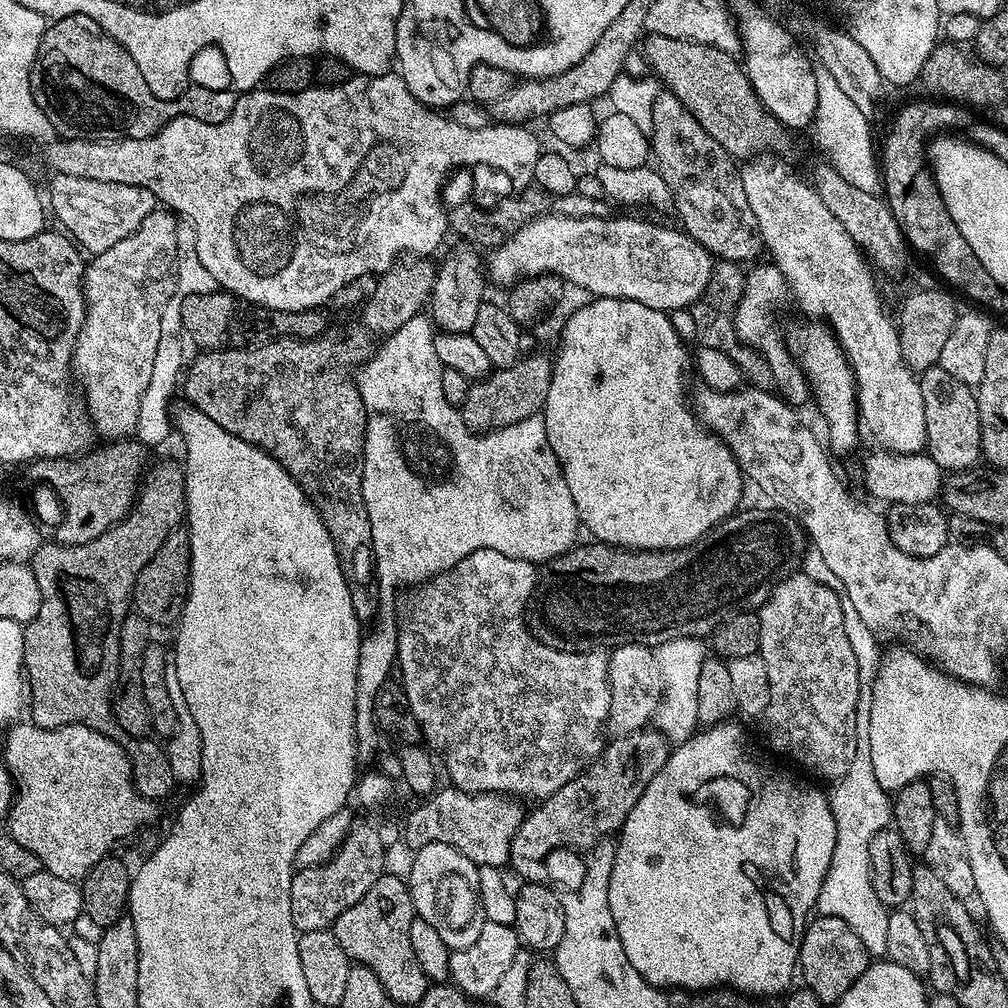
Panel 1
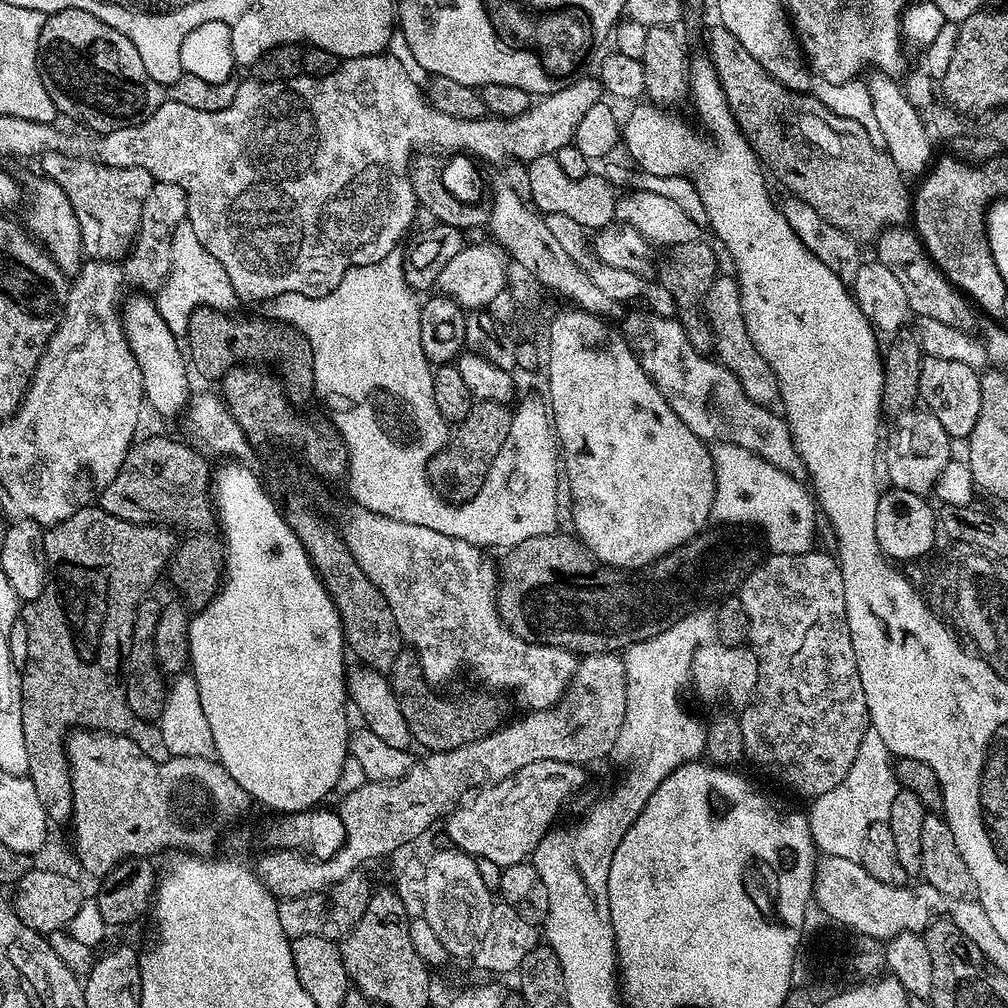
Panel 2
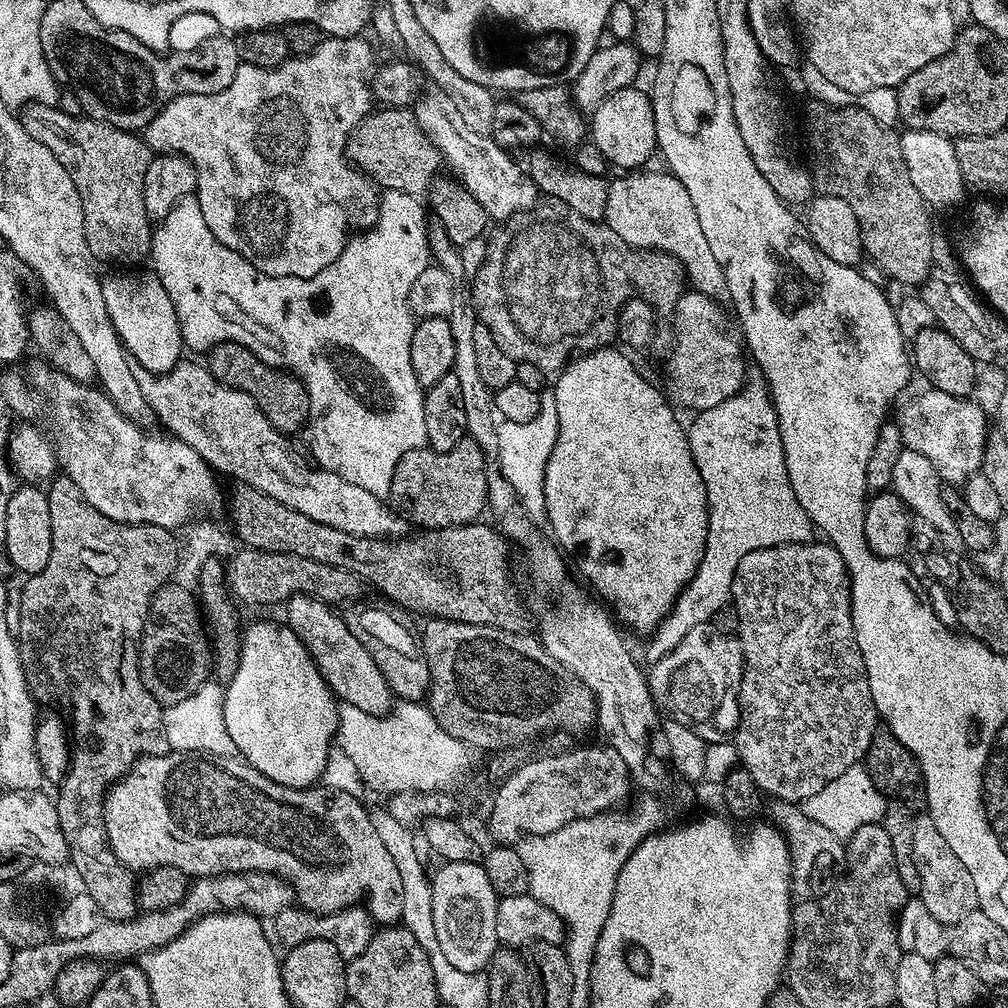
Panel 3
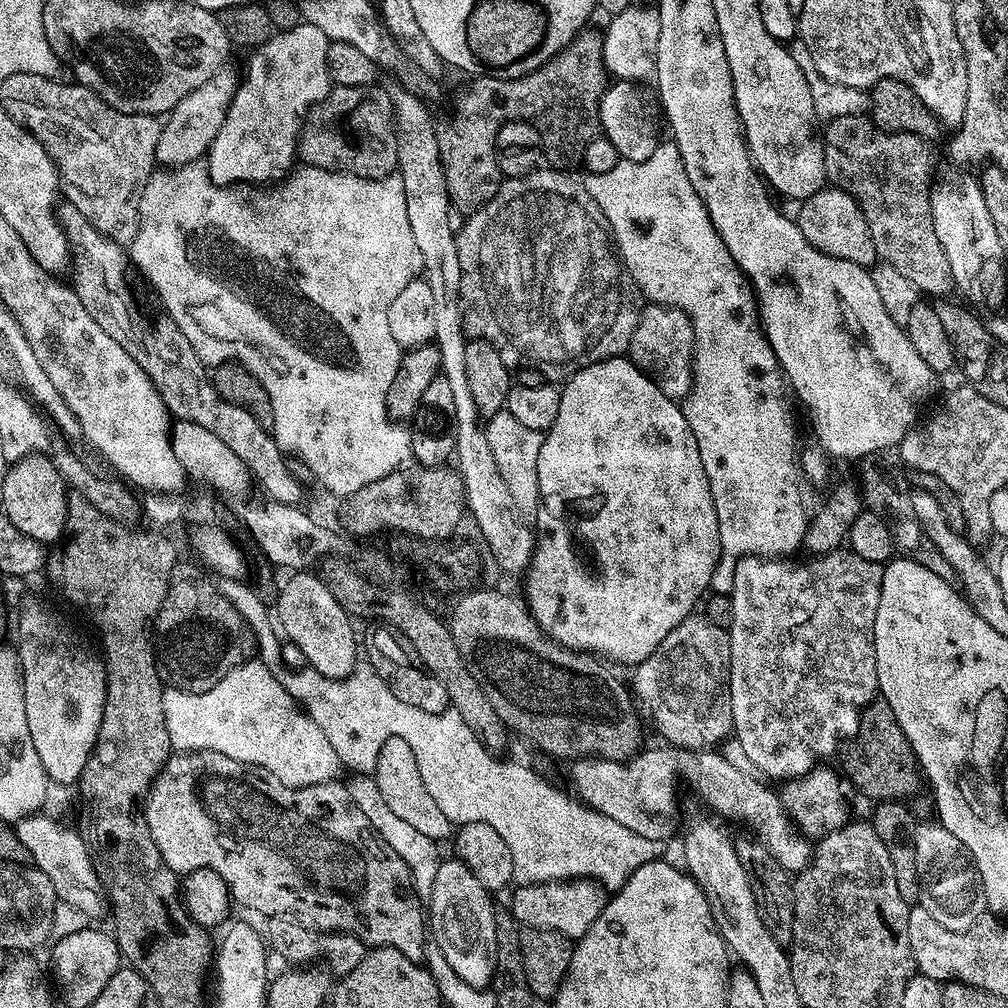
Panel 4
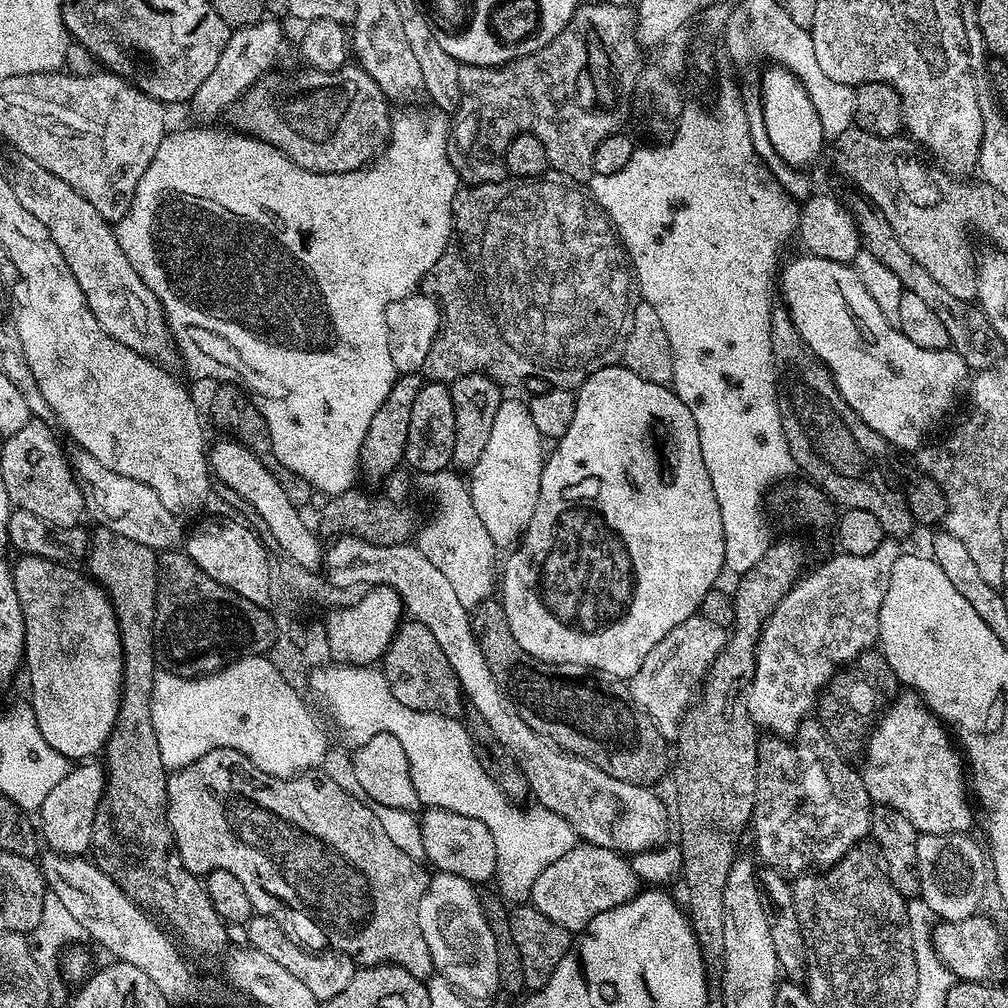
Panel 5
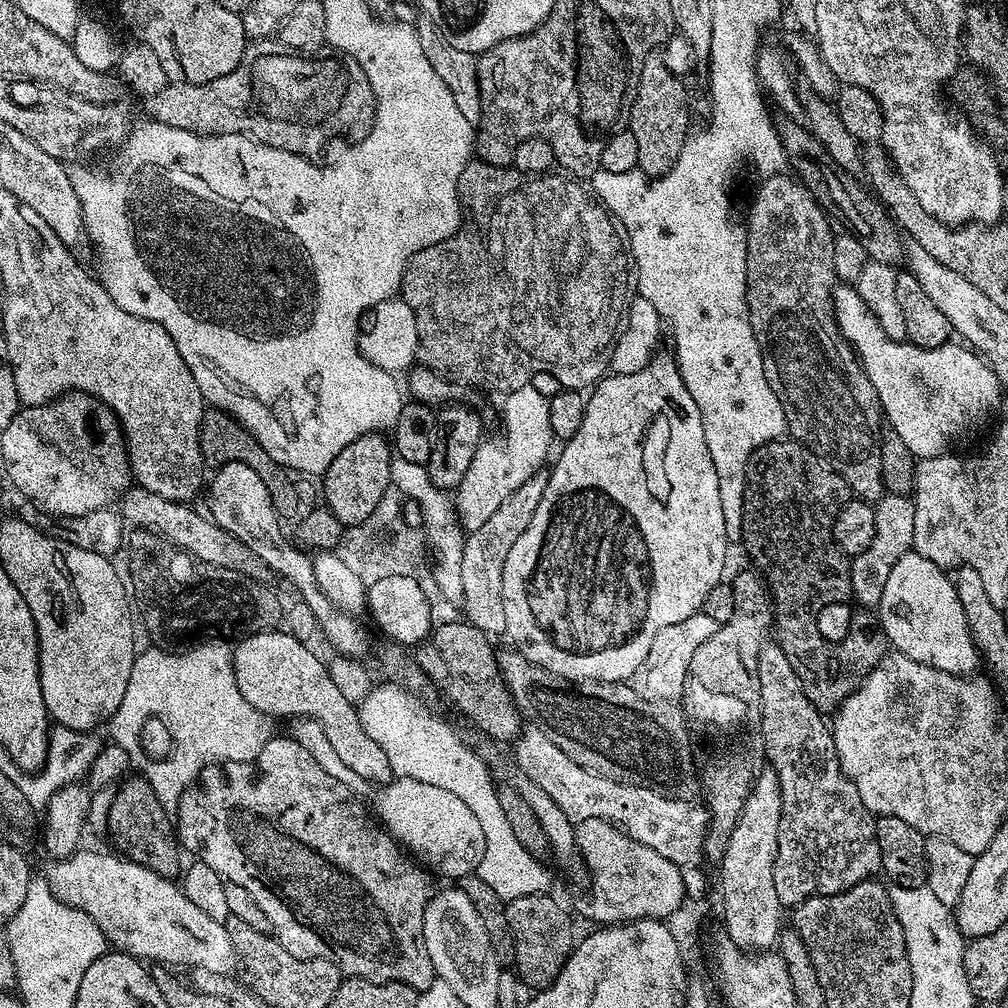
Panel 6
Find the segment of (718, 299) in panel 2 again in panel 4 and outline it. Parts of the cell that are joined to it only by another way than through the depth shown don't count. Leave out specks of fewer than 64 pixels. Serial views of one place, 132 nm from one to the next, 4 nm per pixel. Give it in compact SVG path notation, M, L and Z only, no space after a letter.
M649 303L641 314L630 344L630 359L654 381L670 399L680 402L692 391L692 353L696 335L683 308Z

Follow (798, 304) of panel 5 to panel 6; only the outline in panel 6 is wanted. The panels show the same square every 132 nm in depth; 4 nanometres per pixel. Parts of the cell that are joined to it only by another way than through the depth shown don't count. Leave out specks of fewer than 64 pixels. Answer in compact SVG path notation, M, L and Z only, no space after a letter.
M841 283L832 289L832 311L836 314L836 325L840 327L840 333L852 345L864 373L878 394L880 410L887 427L893 428L898 438L906 442L912 456L920 460L931 460L934 456L945 455L949 451L948 443L971 420L999 406L1002 391L1000 380L983 356L963 343L949 342L937 348L919 348L903 340L891 340L886 330L878 326L878 320L874 314L870 314L866 302L862 302L851 283Z

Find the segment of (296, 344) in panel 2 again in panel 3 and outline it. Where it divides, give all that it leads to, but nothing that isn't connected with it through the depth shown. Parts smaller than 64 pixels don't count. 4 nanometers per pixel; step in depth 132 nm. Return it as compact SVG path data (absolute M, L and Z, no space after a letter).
M234 342L217 344L207 353L206 367L218 382L234 390L242 390L242 394L250 394L250 398L258 402L262 414L266 414L266 418L280 433L291 434L299 428L301 431L307 425L310 394L303 382L283 368L271 368L268 364L263 364L253 352L246 350L246 346Z

